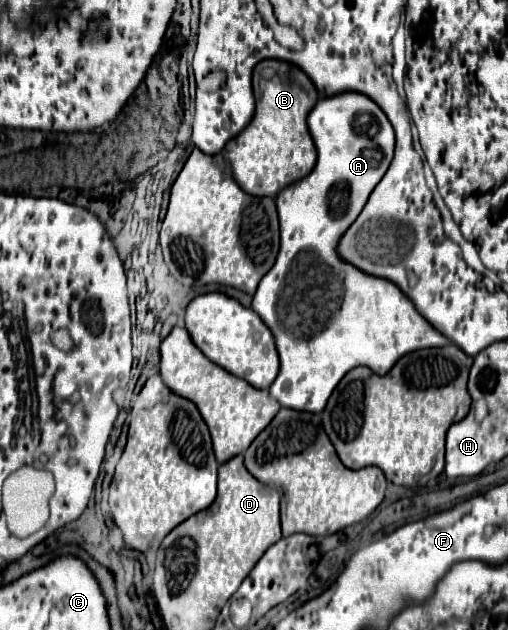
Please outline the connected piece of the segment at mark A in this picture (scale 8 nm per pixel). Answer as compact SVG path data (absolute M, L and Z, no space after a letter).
M347 91L319 99L307 117L307 127L317 147L317 165L305 179L287 185L275 195L281 223L281 249L273 269L261 279L251 309L271 329L281 361L279 375L269 387L271 397L287 409L321 413L347 371L365 365L373 369L373 373L385 375L405 353L445 345L449 341L417 313L397 285L359 273L353 265L341 261L335 251L341 235L357 219L393 159L395 133L387 115L369 97Z

